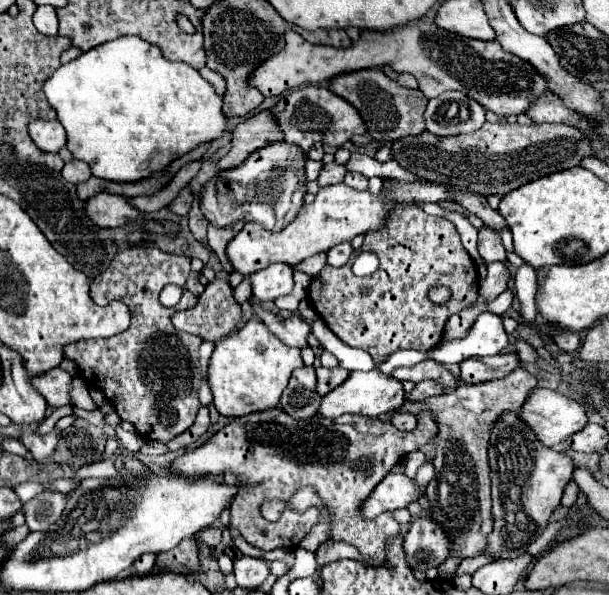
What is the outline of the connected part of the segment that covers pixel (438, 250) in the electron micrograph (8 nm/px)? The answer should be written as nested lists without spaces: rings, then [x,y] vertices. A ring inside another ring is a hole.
[[[411,204],[411,206],[399,208],[397,212],[393,212],[385,230],[371,232],[365,236],[361,252],[373,252],[379,258],[379,268],[371,276],[359,278],[351,272],[351,264],[359,254],[359,250],[355,250],[351,260],[345,266],[341,266],[341,268],[325,266],[319,272],[319,276],[313,278],[313,282],[309,286],[309,300],[311,300],[313,308],[317,310],[317,314],[321,316],[321,320],[333,330],[333,334],[337,338],[341,338],[345,344],[349,344],[353,348],[361,348],[361,350],[369,352],[377,364],[385,362],[397,350],[413,348],[413,350],[427,352],[427,350],[435,348],[443,340],[443,328],[445,328],[447,318],[477,302],[477,296],[479,296],[477,294],[477,284],[479,284],[477,268],[475,268],[475,262],[471,264],[471,256],[463,248],[455,224],[449,222],[447,218],[425,214],[421,210],[421,206]],[[431,286],[451,288],[451,292],[453,292],[451,300],[441,306],[433,304],[427,298],[427,292]]]

